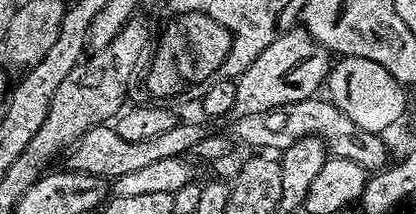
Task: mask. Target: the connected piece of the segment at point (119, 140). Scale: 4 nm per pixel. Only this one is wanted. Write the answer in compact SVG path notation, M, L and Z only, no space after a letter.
M178 123L175 127L171 127L171 131L163 131L163 135L132 141L123 139L123 135L119 135L119 131L112 124L96 125L88 129L68 150L68 168L79 173L90 173L96 177L116 179L128 175L131 171L140 171L158 159L185 157L195 147L195 143L199 143L206 136L206 130L201 130L197 125Z

